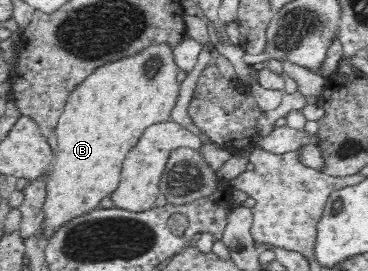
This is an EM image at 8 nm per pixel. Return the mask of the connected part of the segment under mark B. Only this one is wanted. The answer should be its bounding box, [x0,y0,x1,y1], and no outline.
[42,44,180,242]

